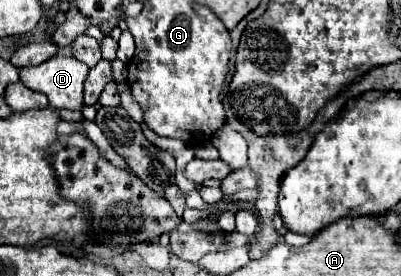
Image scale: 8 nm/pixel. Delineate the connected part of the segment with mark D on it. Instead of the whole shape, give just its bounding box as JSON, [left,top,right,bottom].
[21,55,89,109]

